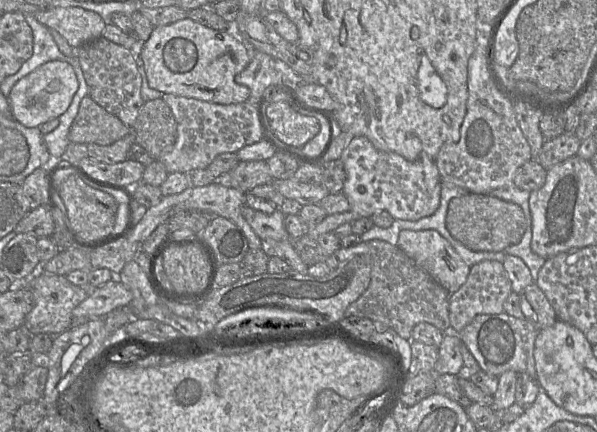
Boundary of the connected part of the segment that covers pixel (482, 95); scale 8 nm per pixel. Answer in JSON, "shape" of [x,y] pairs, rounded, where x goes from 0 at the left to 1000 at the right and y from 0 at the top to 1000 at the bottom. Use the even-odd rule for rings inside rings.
{"shape":[[[802,63],[797,113],[784,141],[782,259],[771,294],[771,319],[765,329],[744,333],[729,366],[739,419],[760,426],[796,449],[819,449],[826,440],[858,426],[866,391],[891,368],[888,338],[863,269],[859,234],[834,197],[827,169],[822,169],[816,155],[812,106],[812,72]]]}

